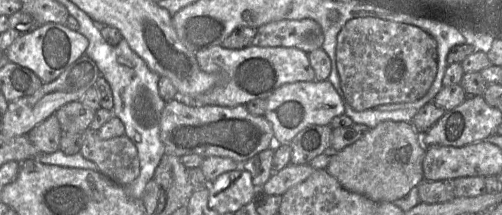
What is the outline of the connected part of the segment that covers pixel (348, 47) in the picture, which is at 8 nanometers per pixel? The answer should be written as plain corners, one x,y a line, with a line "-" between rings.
358,17
346,22
337,36
336,65
341,88
356,111
421,99
436,77
437,59
436,40
428,32
410,24

